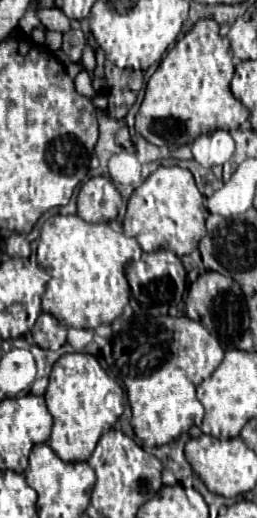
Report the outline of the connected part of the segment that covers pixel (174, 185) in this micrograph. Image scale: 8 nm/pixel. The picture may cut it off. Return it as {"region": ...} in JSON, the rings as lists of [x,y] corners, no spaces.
{"region":[[[177,165],[159,167],[129,197],[123,229],[127,237],[139,241],[143,251],[155,251],[167,247],[177,257],[183,257],[193,253],[199,241],[205,237],[207,215],[209,213],[203,205],[203,195],[199,193],[191,171]]]}

